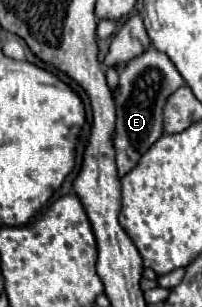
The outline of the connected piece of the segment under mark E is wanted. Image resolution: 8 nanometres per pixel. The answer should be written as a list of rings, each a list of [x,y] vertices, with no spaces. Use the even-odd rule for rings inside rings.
[[[150,47],[140,57],[132,59],[120,71],[120,91],[116,95],[116,135],[114,135],[114,149],[116,149],[116,165],[118,175],[122,177],[136,165],[136,161],[148,151],[148,147],[162,137],[162,109],[166,99],[184,85],[182,75],[168,59],[166,53],[156,51]]]

